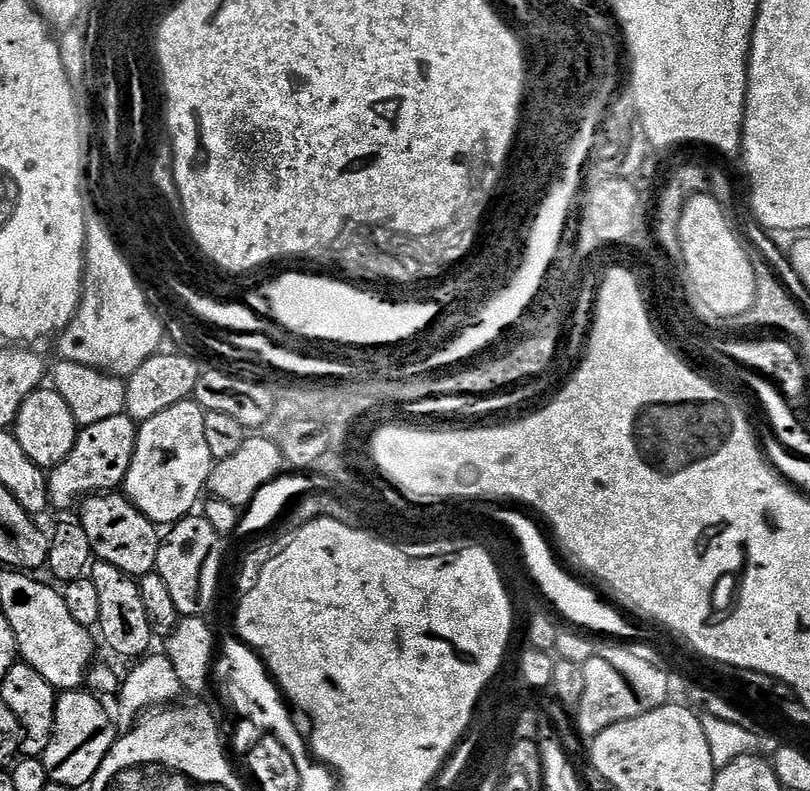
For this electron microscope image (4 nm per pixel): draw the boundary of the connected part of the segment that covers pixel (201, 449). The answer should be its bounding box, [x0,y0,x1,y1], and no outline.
[122,398,214,526]

